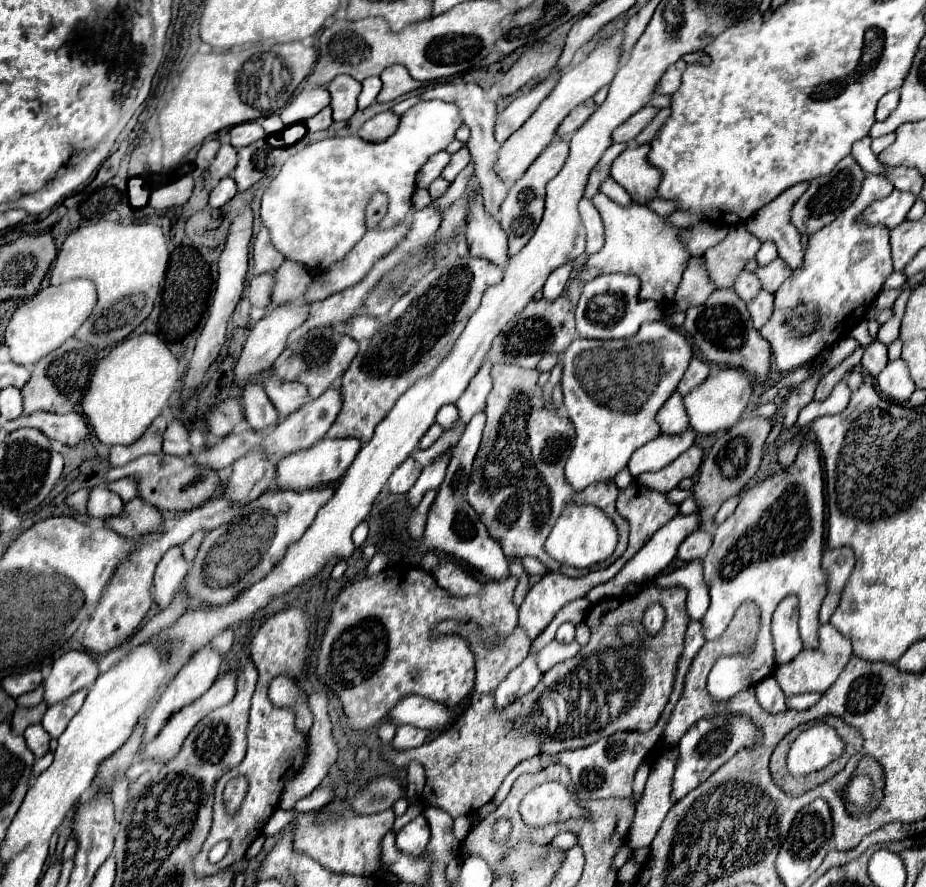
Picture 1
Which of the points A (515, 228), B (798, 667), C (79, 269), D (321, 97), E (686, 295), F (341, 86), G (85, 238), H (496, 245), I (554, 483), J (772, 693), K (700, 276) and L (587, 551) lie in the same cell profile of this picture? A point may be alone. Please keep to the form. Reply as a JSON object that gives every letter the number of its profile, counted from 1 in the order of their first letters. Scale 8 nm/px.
{"A":1,"B":2,"C":3,"D":4,"E":5,"F":6,"G":3,"H":7,"I":8,"J":9,"K":5,"L":10}

